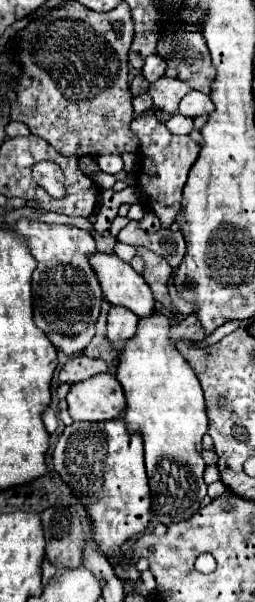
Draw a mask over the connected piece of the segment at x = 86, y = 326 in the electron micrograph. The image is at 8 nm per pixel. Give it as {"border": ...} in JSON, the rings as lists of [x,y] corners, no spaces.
{"border":[[[26,218],[16,222],[16,230],[28,240],[32,256],[38,262],[32,274],[34,324],[48,336],[56,350],[68,356],[82,352],[94,338],[102,302],[100,282],[88,262],[88,256],[96,252],[92,234],[70,224],[44,224]]]}

